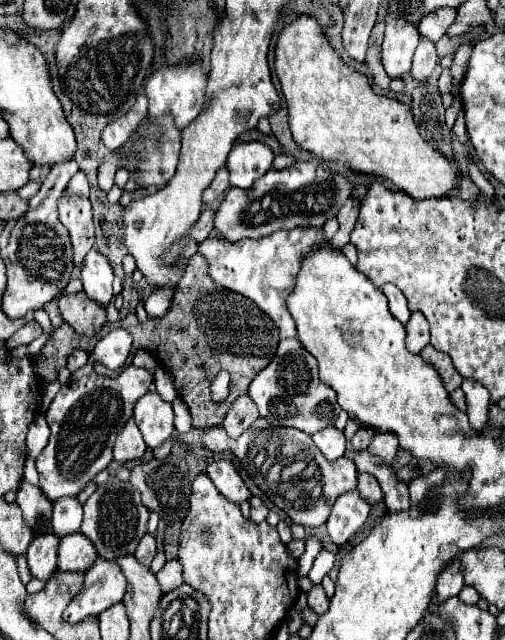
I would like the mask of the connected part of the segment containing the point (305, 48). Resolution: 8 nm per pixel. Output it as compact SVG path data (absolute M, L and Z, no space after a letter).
M299 16L295 22L285 26L285 30L279 34L275 48L275 68L287 100L293 140L303 150L313 152L319 160L339 162L359 174L383 176L391 180L397 186L397 190L403 190L413 198L443 198L461 180L457 162L447 162L443 154L439 154L437 150L433 150L433 146L423 142L413 122L411 108L395 98L375 94L369 80L355 68L347 66L339 58L339 54L329 46L315 18Z

